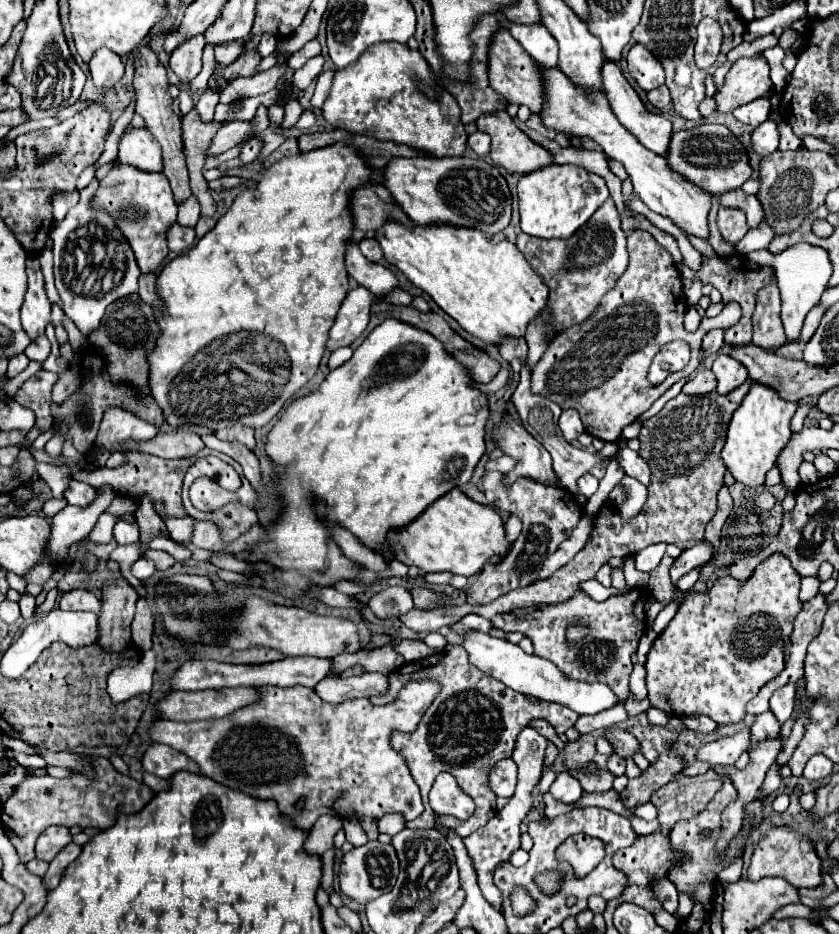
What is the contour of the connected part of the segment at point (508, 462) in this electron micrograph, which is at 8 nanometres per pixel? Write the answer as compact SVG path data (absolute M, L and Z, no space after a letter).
M510 456L488 460L488 464L486 464L486 470L498 470L498 472L510 472L512 468L514 468L514 460Z

